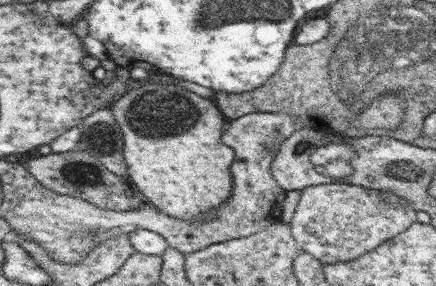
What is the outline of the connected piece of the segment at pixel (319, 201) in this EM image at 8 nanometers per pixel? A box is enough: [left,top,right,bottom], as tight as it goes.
[288,183,417,264]

